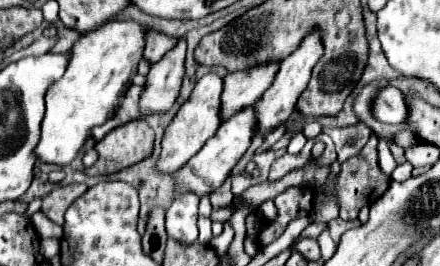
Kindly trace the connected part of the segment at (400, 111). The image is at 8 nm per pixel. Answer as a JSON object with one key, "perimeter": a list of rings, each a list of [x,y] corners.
{"perimeter":[[[383,86],[373,98],[371,116],[385,124],[401,124],[407,118],[405,96],[395,86]]]}

